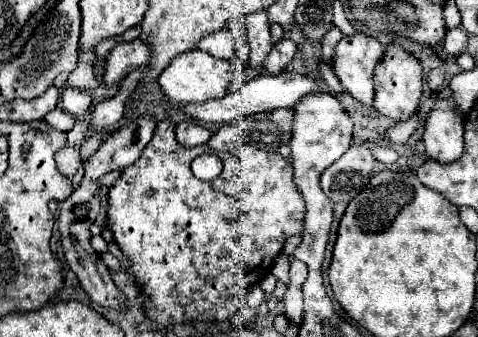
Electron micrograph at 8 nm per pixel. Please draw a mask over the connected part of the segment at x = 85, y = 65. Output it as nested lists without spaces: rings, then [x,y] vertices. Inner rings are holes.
[[[86,49],[86,51],[80,51],[78,65],[76,65],[76,69],[72,71],[70,79],[66,81],[66,87],[96,89],[100,83],[96,83],[96,79],[94,79],[94,67],[92,67],[94,59],[96,59],[96,49]]]

